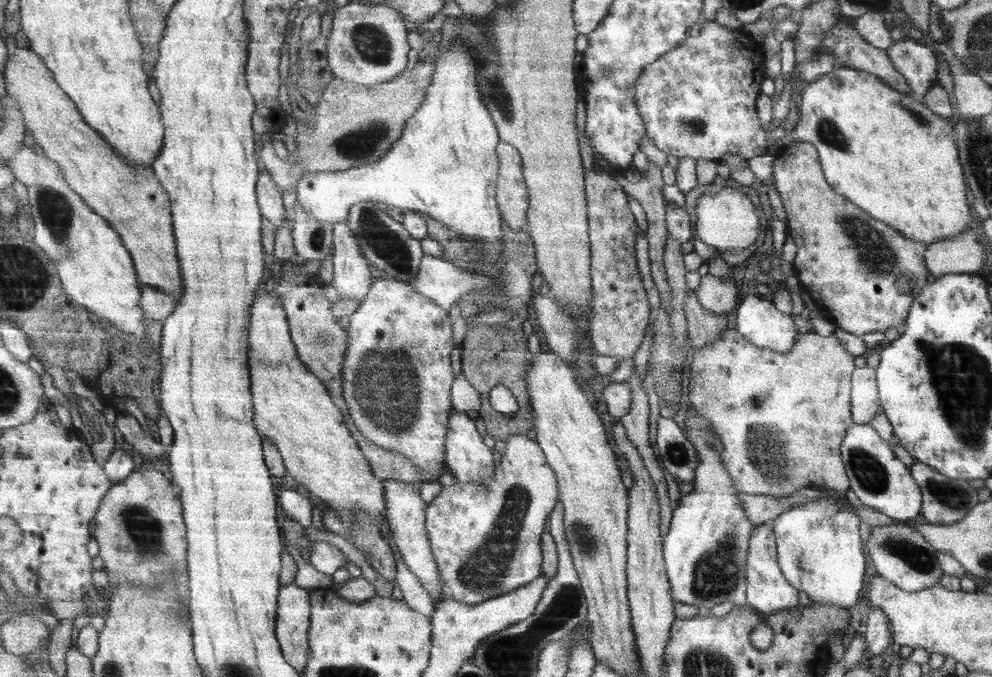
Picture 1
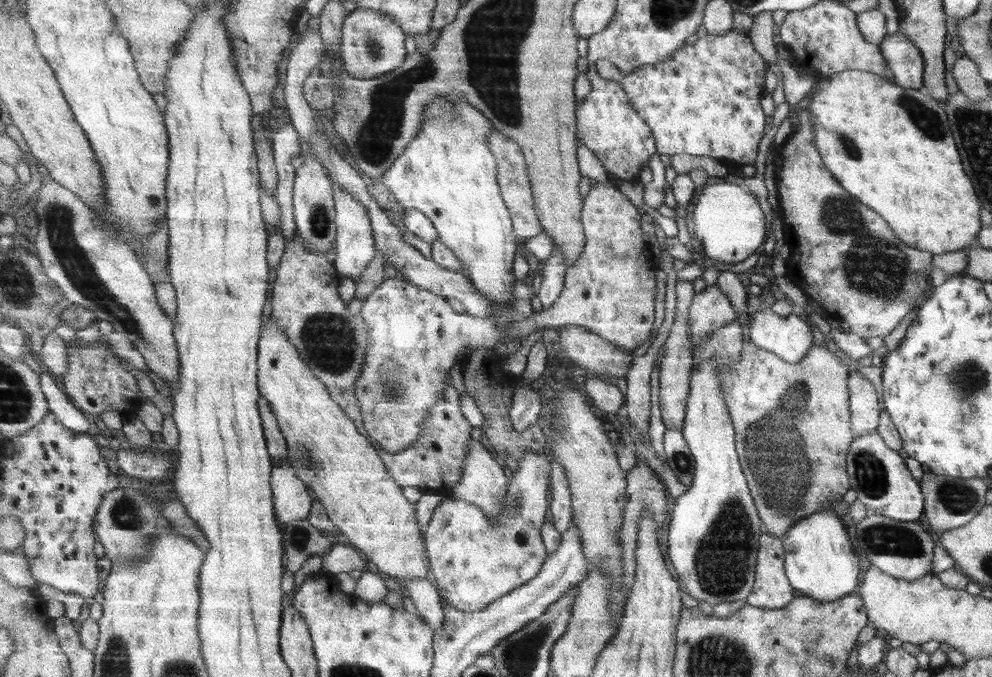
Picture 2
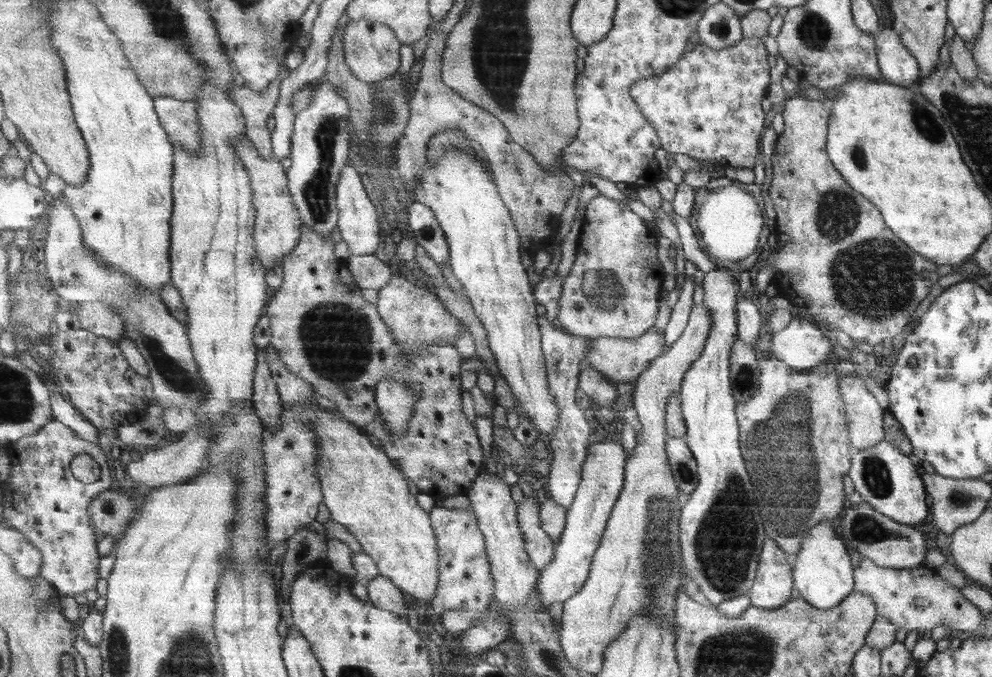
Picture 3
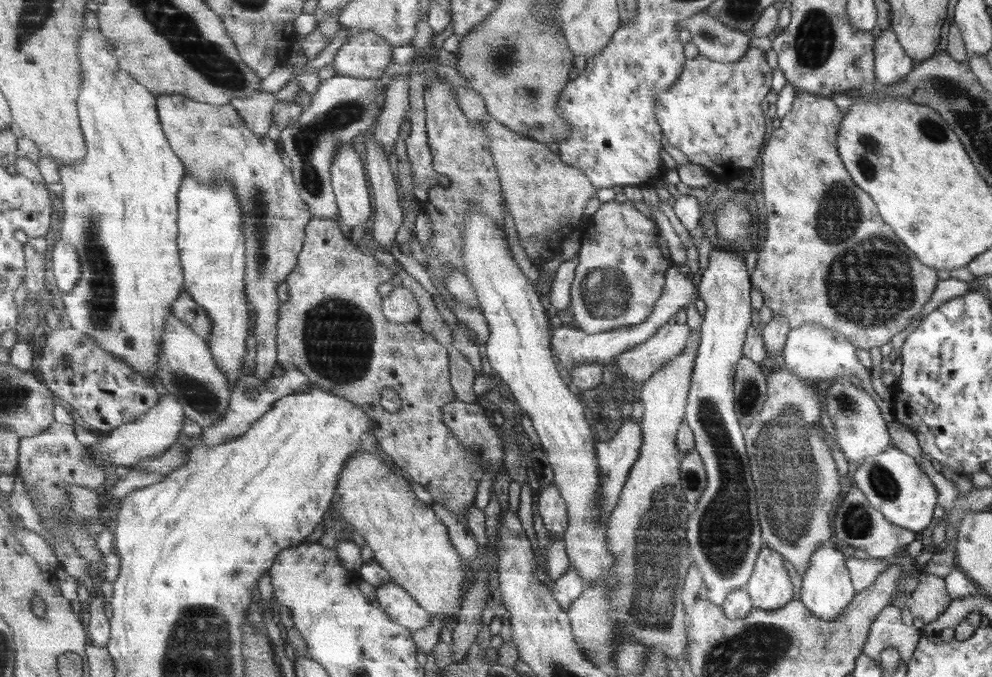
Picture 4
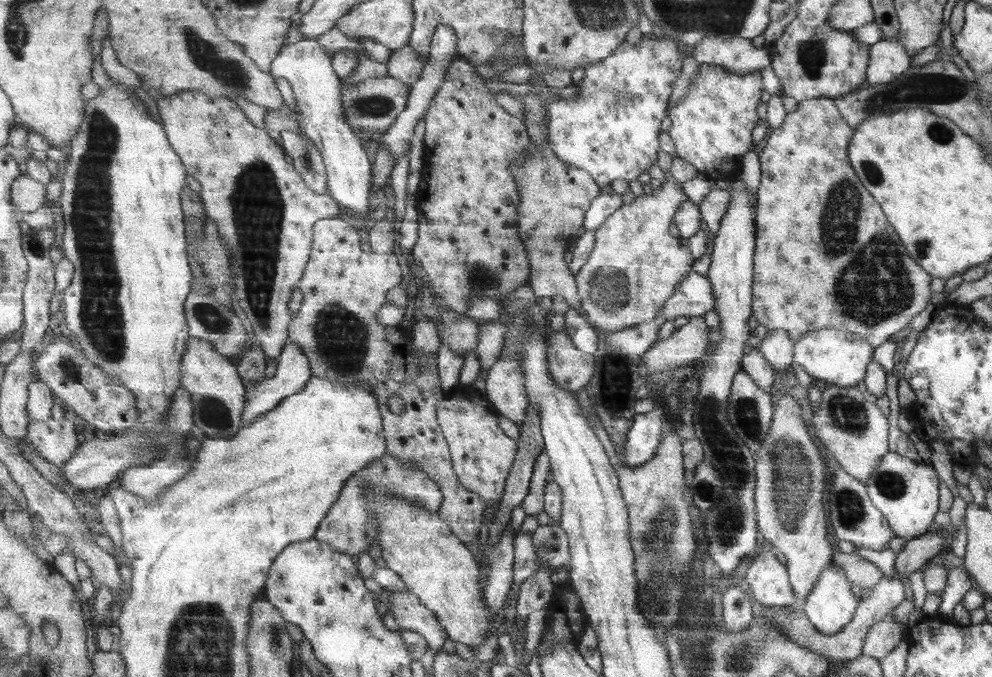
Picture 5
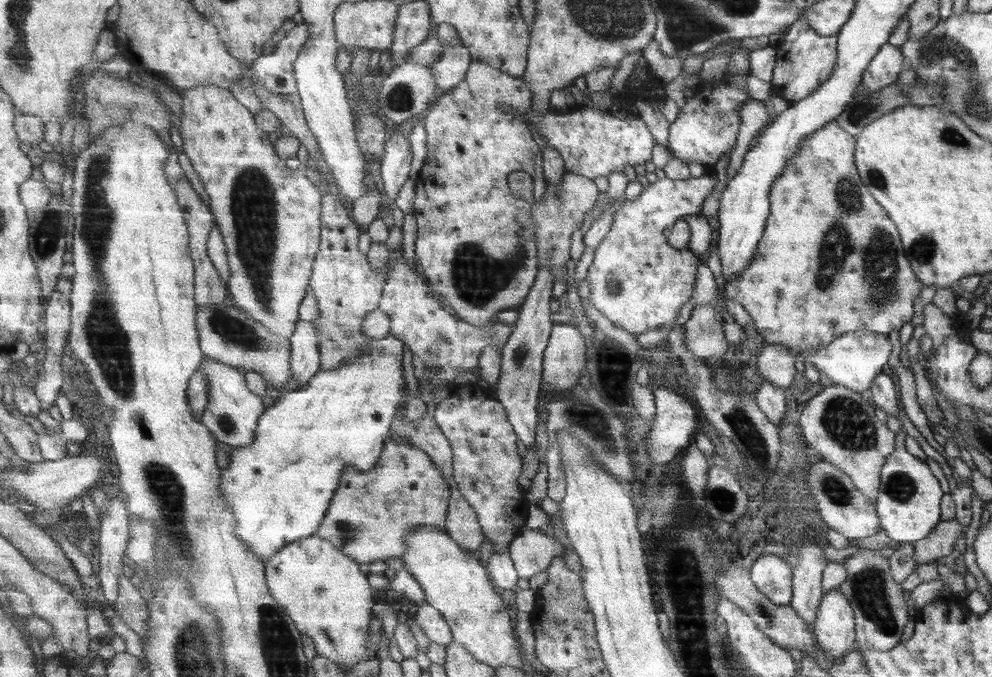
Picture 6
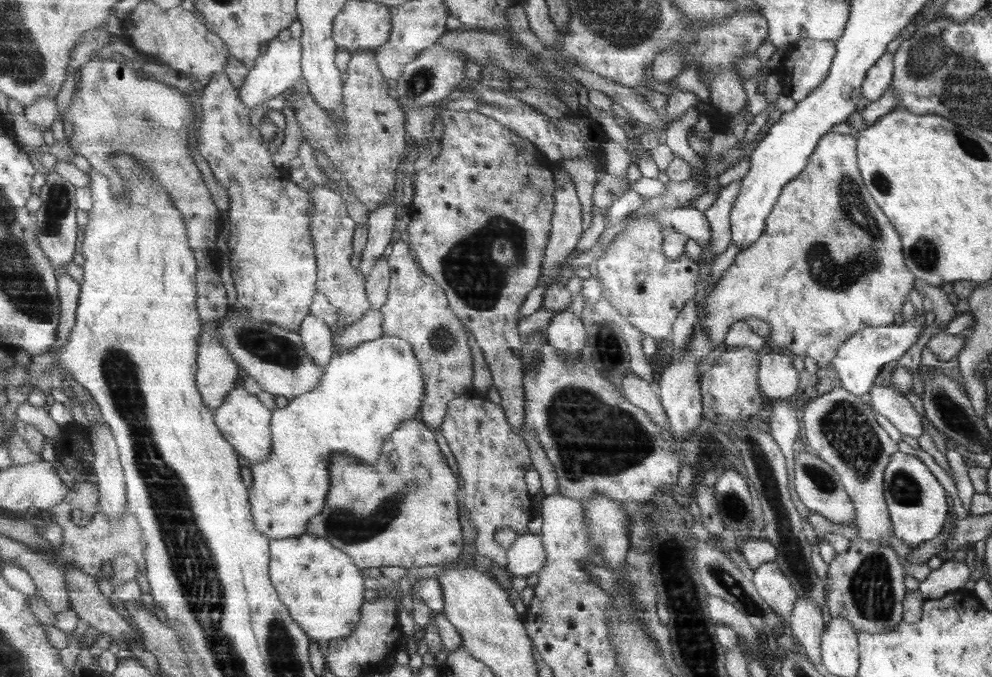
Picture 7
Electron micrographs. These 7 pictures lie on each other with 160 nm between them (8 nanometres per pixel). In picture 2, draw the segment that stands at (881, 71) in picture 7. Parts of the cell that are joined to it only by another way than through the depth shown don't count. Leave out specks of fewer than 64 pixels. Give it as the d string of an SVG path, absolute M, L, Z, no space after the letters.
M899 31L886 34L877 47L891 71L894 85L903 89L923 90L923 61L919 49L906 36Z

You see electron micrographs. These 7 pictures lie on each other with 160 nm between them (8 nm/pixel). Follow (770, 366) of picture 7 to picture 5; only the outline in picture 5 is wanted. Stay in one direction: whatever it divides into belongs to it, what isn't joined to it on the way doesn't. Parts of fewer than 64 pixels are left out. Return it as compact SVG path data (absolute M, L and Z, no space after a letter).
M781 329L767 331L767 336L761 339L758 351L772 366L775 373L781 373L785 377L790 371L792 362L793 342L789 340L787 333Z

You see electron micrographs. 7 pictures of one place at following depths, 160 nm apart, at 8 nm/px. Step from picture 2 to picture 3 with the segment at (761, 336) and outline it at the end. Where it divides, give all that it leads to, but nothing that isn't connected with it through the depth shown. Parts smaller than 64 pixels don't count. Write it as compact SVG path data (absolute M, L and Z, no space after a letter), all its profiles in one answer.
M793 316L783 330L771 333L770 350L773 357L797 372L809 372L818 364L830 362L833 356L828 335L822 335L809 321Z

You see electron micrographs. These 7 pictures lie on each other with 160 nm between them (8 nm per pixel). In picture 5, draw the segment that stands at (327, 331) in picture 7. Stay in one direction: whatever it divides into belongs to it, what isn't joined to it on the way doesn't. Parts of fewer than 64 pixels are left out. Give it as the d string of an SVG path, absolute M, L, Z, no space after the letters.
M289 341L278 358L278 367L273 377L260 380L254 386L247 386L247 406L242 419L242 427L253 424L260 414L273 410L284 398L301 392L313 376L309 357L295 341Z

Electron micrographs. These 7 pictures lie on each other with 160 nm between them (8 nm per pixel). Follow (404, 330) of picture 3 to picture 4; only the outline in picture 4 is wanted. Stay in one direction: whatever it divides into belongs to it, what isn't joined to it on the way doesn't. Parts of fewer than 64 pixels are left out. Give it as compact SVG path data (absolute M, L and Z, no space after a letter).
M406 286L395 287L389 296L384 297L384 313L387 320L398 326L417 324L422 314L416 294Z

